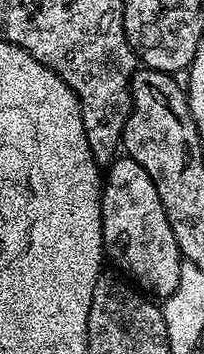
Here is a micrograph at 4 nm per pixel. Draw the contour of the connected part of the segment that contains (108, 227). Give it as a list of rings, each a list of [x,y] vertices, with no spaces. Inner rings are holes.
[[[128,157],[115,159],[104,175],[102,249],[105,258],[109,262],[111,259],[120,270],[127,271],[131,275],[129,278],[147,296],[163,301],[175,293],[184,262],[176,245],[176,233],[172,233],[172,225],[168,225],[168,217],[164,213],[160,193],[156,193],[156,185],[152,185],[152,177],[148,177],[148,173]]]

